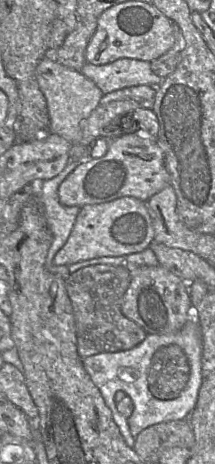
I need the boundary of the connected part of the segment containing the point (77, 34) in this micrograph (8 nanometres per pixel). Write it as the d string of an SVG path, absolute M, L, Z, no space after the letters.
M79 20L76 28L67 35L63 45L53 53L61 65L79 71L85 65L85 51L96 32L97 20Z

